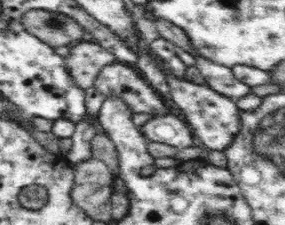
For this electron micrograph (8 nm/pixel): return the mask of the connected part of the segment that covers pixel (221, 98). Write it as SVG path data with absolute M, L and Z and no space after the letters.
M164 71L164 75L167 85L169 85L169 96L185 114L187 125L193 128L192 134L197 134L197 140L201 140L201 143L209 146L211 150L223 151L235 138L240 126L238 118L240 108L234 99L230 99L227 95L212 90L208 86L194 84L187 79L177 79L175 75L171 75L167 71Z

